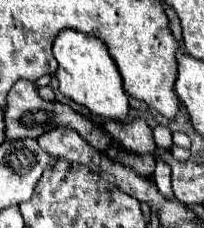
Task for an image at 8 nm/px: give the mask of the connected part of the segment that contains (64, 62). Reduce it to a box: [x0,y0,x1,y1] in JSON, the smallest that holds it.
[53,29,129,123]

